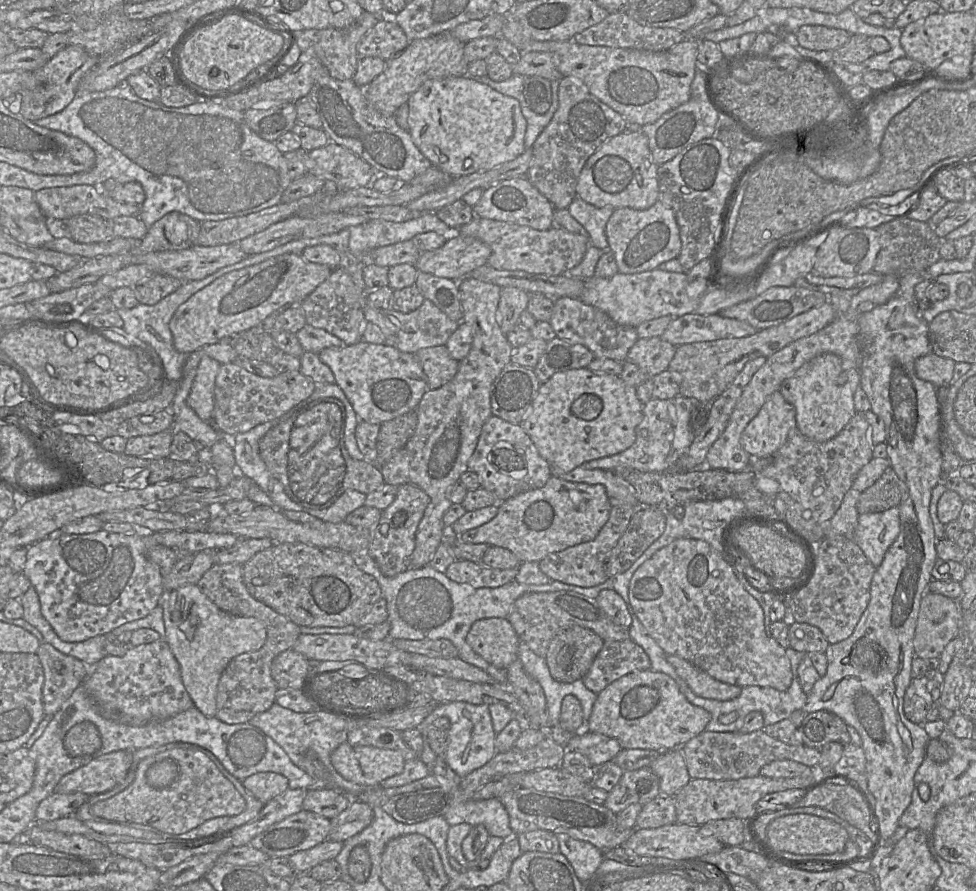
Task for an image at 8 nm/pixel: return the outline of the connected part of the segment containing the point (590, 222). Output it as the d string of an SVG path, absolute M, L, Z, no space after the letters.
M576 196L568 207L570 215L580 223L589 235L589 245L601 251L608 250L606 224L614 212L612 206L597 208Z

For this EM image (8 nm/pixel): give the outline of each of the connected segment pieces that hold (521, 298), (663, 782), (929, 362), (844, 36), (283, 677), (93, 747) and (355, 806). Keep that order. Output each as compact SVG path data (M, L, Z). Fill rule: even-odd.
M504 287L498 305L499 325L506 335L517 323L521 313L527 309L530 294L516 287Z
M681 748L660 751L659 757L650 765L652 770L658 775L660 780L660 790L662 795L676 795L692 779L689 775L684 755Z
M930 352L915 361L915 372L918 378L931 382L937 388L949 387L953 382L955 364L952 359Z
M803 25L795 33L799 45L814 51L834 51L845 45L851 34L843 29L821 25Z
M289 649L277 655L271 664L271 676L278 689L299 689L308 674L308 659Z
M89 721L74 725L64 737L64 748L72 757L94 756L102 746L97 727Z
M353 800L343 812L330 820L330 830L326 840L344 842L364 830L372 820L372 807Z

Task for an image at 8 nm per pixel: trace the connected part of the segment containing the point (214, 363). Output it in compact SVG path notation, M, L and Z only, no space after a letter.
M204 355L197 366L187 398L187 404L205 422L213 423L214 389L220 367L221 364L217 360Z

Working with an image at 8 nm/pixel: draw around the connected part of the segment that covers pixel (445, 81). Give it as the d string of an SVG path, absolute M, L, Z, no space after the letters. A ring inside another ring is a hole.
M469 75L428 80L410 95L407 103L414 144L432 166L453 178L491 170L526 150L527 122L519 101Z

